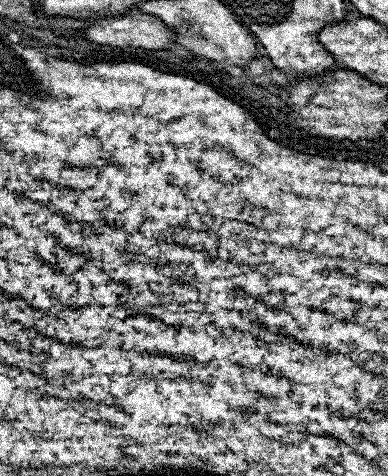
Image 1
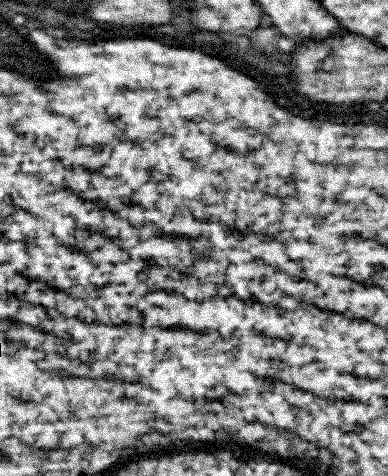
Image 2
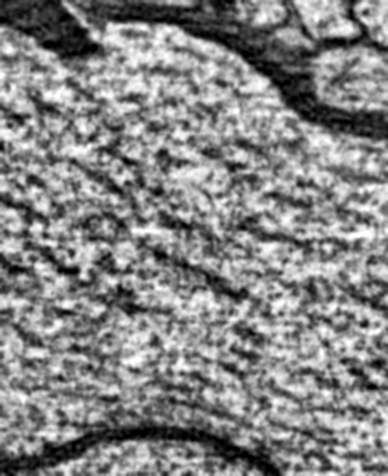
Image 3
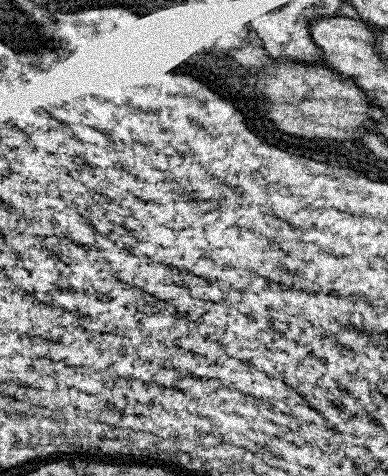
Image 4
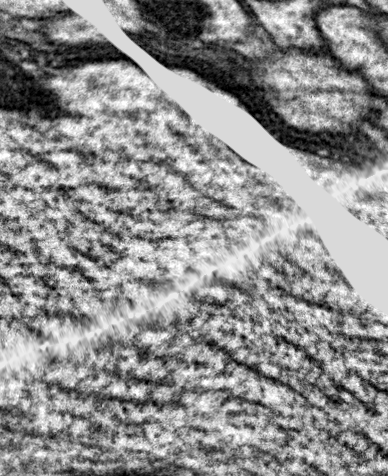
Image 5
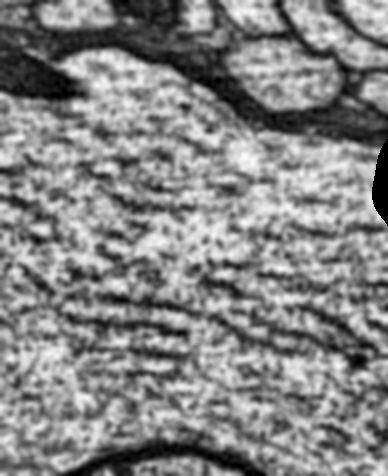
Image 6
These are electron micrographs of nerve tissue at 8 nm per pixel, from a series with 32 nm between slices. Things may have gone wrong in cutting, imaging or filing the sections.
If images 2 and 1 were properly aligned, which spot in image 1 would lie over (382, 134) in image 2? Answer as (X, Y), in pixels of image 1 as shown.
(369, 171)

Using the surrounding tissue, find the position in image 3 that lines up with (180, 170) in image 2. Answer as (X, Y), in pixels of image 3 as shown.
(190, 158)

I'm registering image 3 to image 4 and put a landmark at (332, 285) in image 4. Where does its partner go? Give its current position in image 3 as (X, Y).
(373, 252)

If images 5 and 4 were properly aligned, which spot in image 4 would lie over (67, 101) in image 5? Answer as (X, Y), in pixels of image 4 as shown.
(76, 44)

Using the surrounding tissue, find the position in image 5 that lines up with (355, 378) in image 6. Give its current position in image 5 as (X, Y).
(331, 417)

